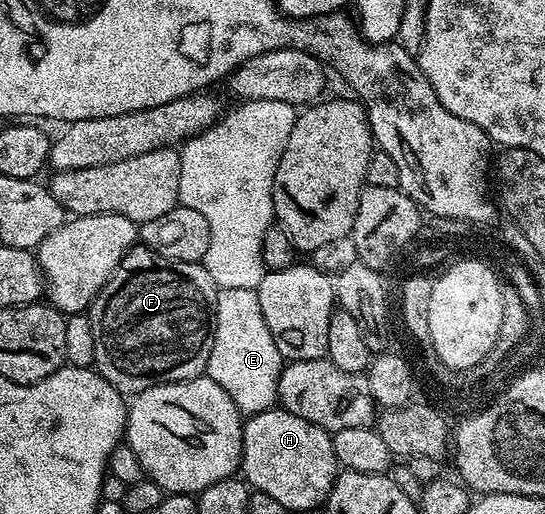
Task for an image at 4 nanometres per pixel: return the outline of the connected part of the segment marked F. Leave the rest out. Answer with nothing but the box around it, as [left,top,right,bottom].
[87,246,218,394]

